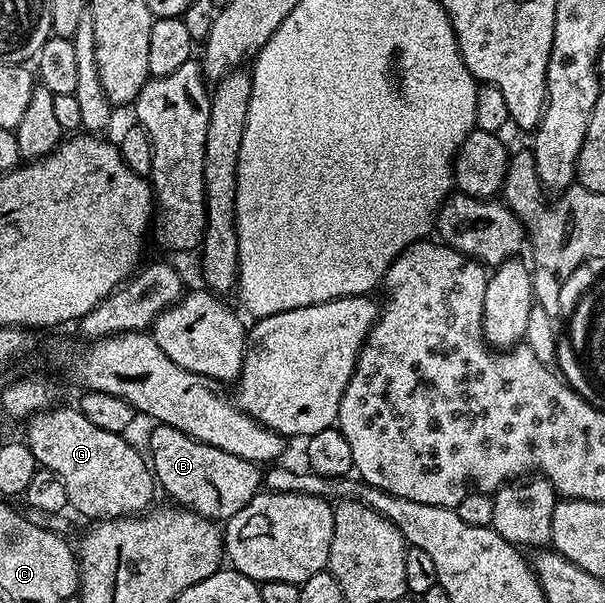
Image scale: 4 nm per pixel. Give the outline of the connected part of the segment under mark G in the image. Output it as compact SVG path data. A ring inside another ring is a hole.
M73 405L41 410L25 423L26 447L39 467L56 472L68 492L69 509L89 520L125 518L151 509L156 479L147 459L121 434L96 428Z

